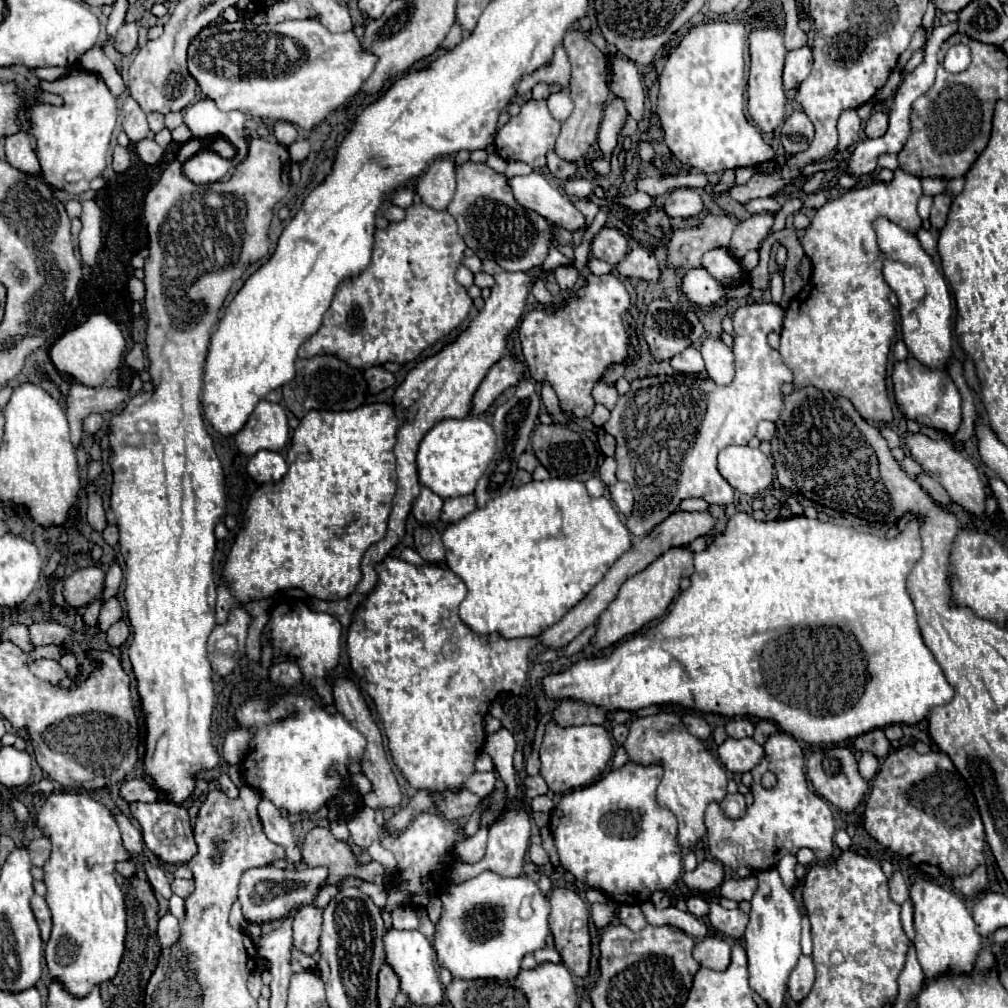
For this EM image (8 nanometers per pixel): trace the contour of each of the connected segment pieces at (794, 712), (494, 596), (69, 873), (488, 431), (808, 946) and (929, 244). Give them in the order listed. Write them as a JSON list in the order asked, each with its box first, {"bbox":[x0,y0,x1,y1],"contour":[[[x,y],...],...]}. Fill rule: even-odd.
[{"bbox":[542,513,954,745],"contour":[[[736,513],[730,517],[726,531],[716,537],[706,551],[694,555],[692,585],[678,595],[662,623],[618,643],[610,655],[582,659],[562,673],[546,675],[542,679],[544,697],[596,701],[596,705],[604,705],[608,711],[638,711],[648,705],[680,703],[688,709],[724,717],[760,717],[774,721],[782,731],[812,745],[838,743],[894,723],[914,725],[922,721],[932,707],[946,705],[954,697],[954,689],[922,641],[916,611],[906,591],[910,567],[922,553],[918,527],[918,521],[910,521],[894,541],[886,541],[808,517],[754,521],[746,513]],[[808,625],[844,625],[844,629],[852,629],[852,633],[860,637],[860,645],[868,649],[868,689],[864,689],[864,697],[860,697],[848,713],[812,717],[812,713],[800,713],[800,709],[792,709],[792,705],[772,701],[768,689],[764,689],[764,677],[760,677],[760,649],[764,649],[764,641],[768,641],[768,637],[780,637],[780,633],[788,633],[788,629],[808,629]]]},{"bbox":[442,477,630,639],"contour":[[[552,477],[510,489],[458,523],[446,525],[442,543],[446,547],[448,569],[468,587],[468,595],[460,605],[460,619],[468,629],[476,635],[498,633],[504,639],[520,639],[536,637],[556,625],[568,609],[584,599],[620,555],[630,549],[630,531],[606,497],[592,499],[584,483]]]},{"bbox":[10,791,130,997],"contour":[[[54,791],[44,801],[35,814],[20,799],[10,799],[10,809],[20,821],[34,821],[40,831],[52,841],[52,857],[44,865],[44,883],[48,887],[46,901],[52,911],[52,937],[46,943],[46,963],[50,979],[60,981],[68,993],[74,997],[86,997],[92,987],[102,981],[110,981],[118,973],[118,965],[124,953],[124,935],[126,935],[126,907],[124,891],[114,881],[114,865],[118,861],[130,859],[128,851],[122,845],[120,829],[114,821],[114,815],[100,801],[67,791]]]},{"bbox":[418,415,496,499],"contour":[[[469,415],[464,419],[444,419],[434,425],[422,439],[418,449],[418,477],[420,483],[432,489],[442,499],[470,495],[478,479],[492,461],[496,451],[496,435],[487,421]]]},{"bbox":[802,915,812,955],"contour":[[[804,915],[802,919],[802,953],[810,955],[812,953],[812,939],[810,939],[810,923],[808,917]]]},{"bbox":[916,227,938,255],"contour":[[[920,227],[920,231],[916,233],[916,237],[920,239],[920,243],[922,243],[922,247],[930,253],[930,255],[936,255],[938,251],[936,251],[936,241],[934,241],[934,237],[928,233],[928,229],[924,229],[924,227]]]}]

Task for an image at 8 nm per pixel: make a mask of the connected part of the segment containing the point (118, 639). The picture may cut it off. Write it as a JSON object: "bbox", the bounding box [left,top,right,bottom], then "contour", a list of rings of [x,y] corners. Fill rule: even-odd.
{"bbox":[106,619,130,647],"contour":[[[120,619],[120,621],[116,621],[116,623],[106,631],[106,641],[108,641],[110,647],[120,647],[120,645],[126,641],[128,633],[130,633],[130,629],[128,629],[126,621]]]}

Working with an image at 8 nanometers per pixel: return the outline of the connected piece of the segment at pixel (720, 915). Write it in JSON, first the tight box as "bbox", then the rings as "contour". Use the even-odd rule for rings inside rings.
{"bbox":[708,903,748,939],"contour":[[[718,903],[710,905],[708,919],[714,929],[718,929],[720,933],[726,933],[732,939],[740,939],[746,931],[746,925],[748,925],[748,913],[736,911],[736,909],[730,911],[730,909],[720,907]]]}

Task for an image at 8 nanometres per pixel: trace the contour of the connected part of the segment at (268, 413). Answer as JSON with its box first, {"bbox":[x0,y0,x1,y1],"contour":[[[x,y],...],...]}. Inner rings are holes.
{"bbox":[234,401,288,455],"contour":[[[260,401],[242,431],[234,437],[244,455],[256,455],[260,449],[280,451],[288,441],[286,413],[278,403]]]}

